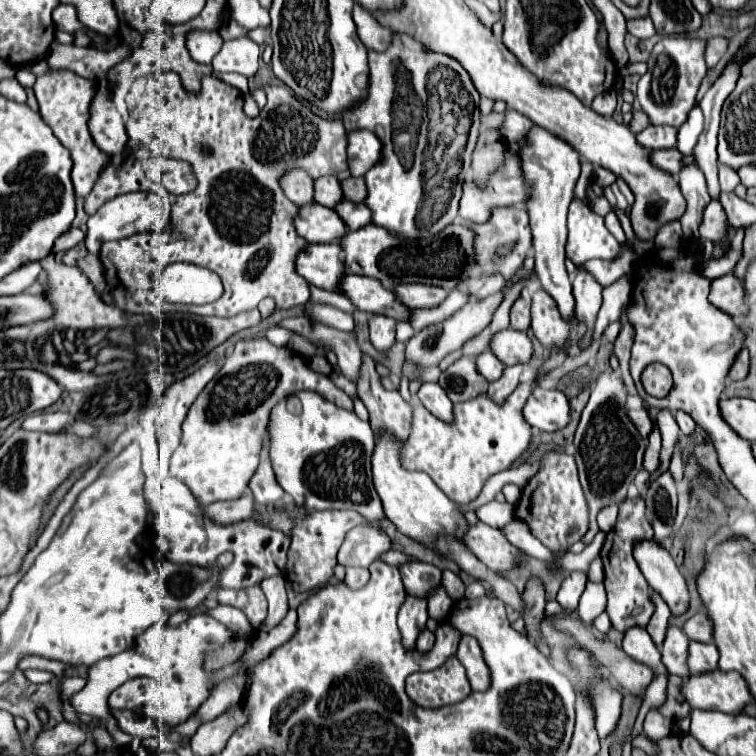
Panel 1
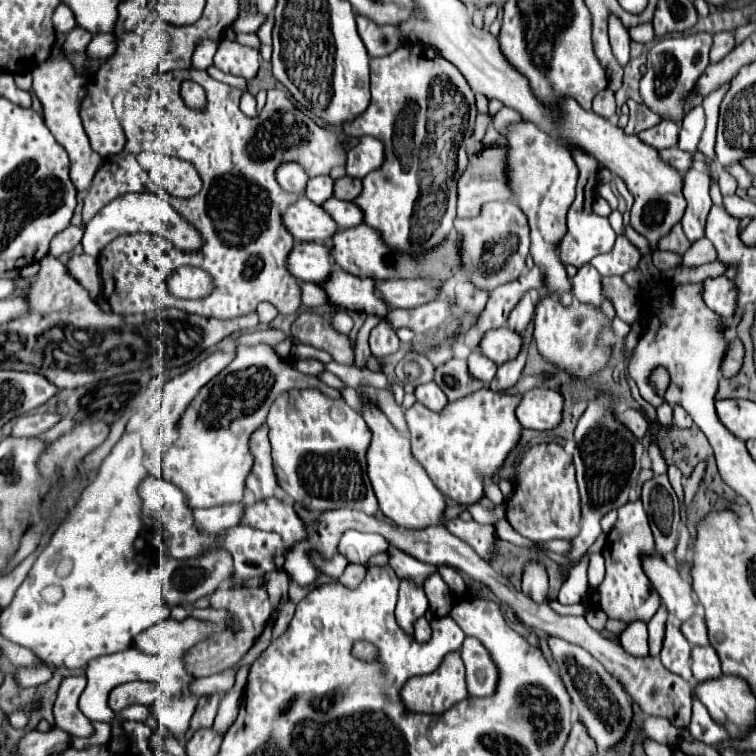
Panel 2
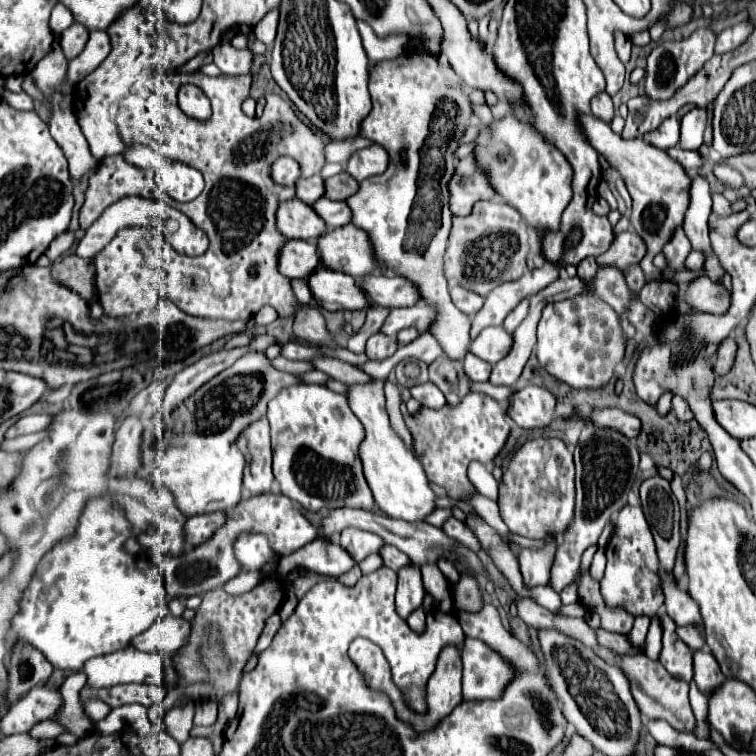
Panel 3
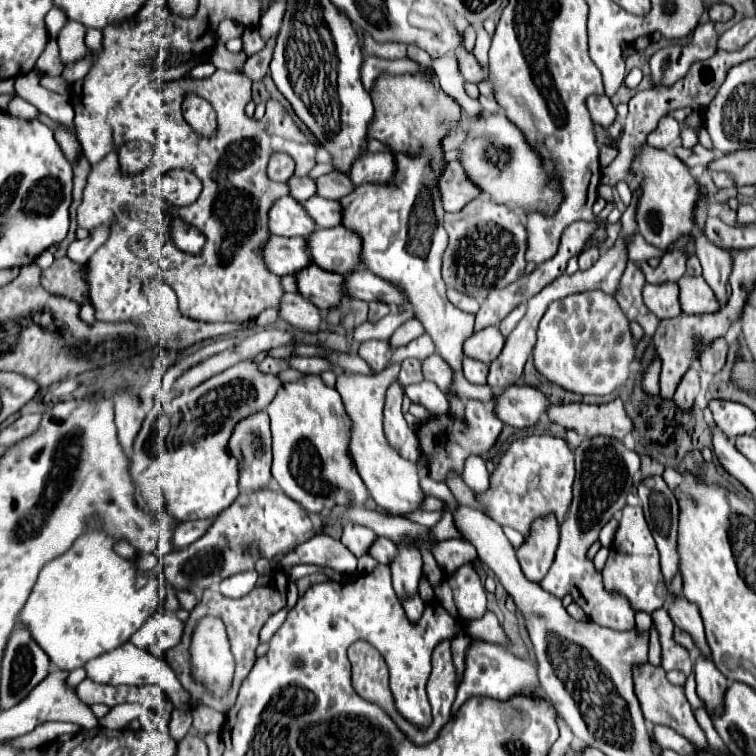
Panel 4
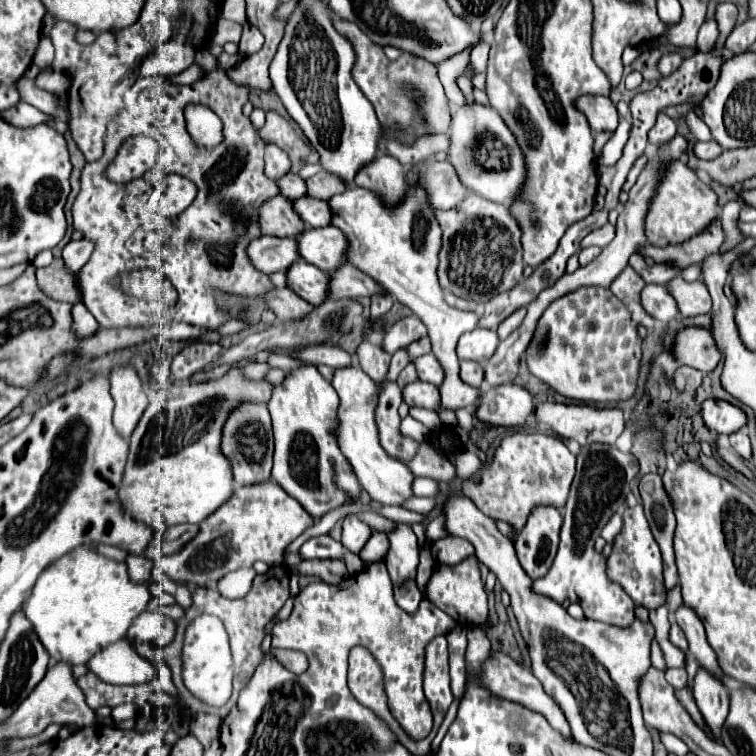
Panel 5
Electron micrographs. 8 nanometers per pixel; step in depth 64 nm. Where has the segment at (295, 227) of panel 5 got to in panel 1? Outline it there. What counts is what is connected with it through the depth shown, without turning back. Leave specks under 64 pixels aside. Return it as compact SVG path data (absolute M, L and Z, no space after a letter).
M306 204L300 208L296 220L296 232L314 242L340 242L348 234L348 226L336 216L332 208L324 208L322 204Z

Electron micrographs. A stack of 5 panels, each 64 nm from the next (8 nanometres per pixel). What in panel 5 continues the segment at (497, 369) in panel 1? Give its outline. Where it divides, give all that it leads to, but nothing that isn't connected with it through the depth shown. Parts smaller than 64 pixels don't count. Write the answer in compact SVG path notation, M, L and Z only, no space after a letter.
M462 360L460 362L460 378L466 384L474 386L474 388L480 388L480 384L484 380L484 372L482 370L484 368L480 364L476 364L476 362L468 362L468 360Z

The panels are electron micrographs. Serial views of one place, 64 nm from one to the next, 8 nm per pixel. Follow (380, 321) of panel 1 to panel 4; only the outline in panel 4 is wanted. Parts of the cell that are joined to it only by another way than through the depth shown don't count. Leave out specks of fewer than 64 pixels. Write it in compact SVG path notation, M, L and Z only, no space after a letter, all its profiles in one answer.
M366 340L360 344L358 354L372 366L374 372L382 372L392 356L392 346L388 340Z

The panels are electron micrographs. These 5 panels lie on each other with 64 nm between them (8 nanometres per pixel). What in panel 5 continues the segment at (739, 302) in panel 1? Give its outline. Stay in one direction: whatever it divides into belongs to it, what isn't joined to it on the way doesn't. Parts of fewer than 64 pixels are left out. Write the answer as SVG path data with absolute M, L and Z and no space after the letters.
M676 276L674 280L668 282L668 290L676 298L682 318L710 314L712 296L710 296L710 292L702 280L686 282L682 276Z

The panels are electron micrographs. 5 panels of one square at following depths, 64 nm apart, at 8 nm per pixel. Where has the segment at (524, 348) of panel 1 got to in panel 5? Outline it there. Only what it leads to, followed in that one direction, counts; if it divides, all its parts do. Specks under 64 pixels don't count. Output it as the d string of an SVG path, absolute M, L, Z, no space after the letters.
M476 328L468 334L464 334L458 342L458 356L462 360L474 360L474 362L488 362L492 358L492 352L500 344L500 338L496 330L490 328Z

